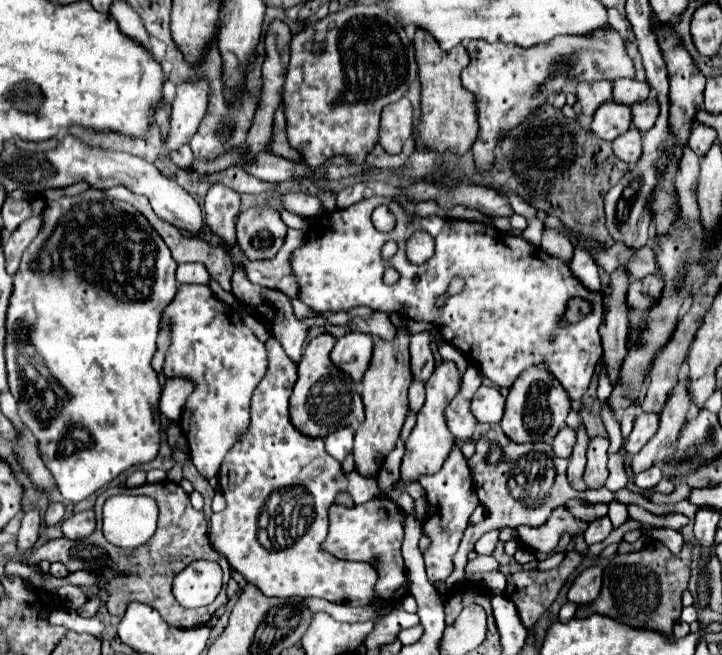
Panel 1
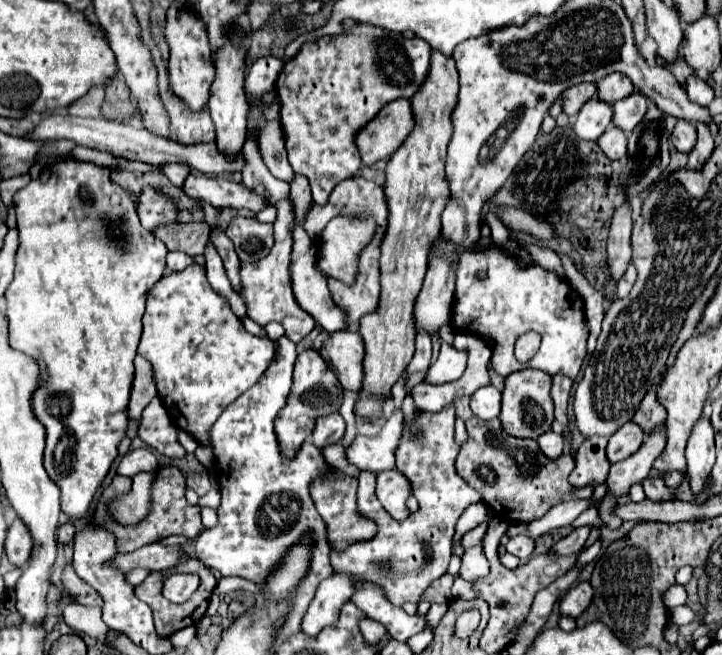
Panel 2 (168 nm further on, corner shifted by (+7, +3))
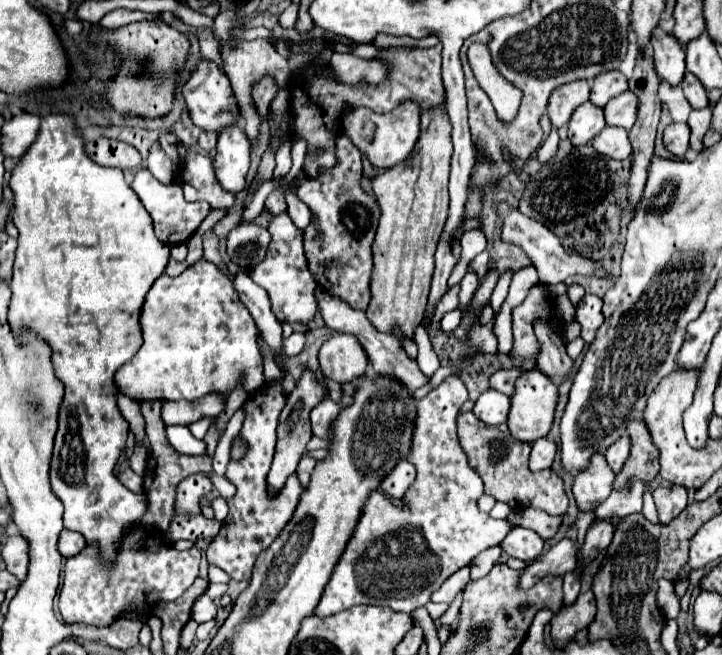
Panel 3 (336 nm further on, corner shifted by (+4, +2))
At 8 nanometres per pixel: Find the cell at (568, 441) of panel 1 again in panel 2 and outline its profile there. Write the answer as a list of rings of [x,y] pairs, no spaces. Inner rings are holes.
[[[547,431],[545,435],[541,435],[539,439],[537,439],[537,443],[539,443],[539,447],[541,447],[541,451],[547,455],[547,457],[559,457],[561,453],[563,453],[563,449],[565,449],[565,441],[563,441],[563,437],[559,435],[559,433],[555,433],[555,431]]]

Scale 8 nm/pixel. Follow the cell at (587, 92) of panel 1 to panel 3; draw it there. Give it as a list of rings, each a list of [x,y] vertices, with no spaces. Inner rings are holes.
[[[576,80],[576,82],[570,82],[570,84],[564,84],[564,86],[558,86],[552,94],[550,94],[550,100],[548,100],[548,108],[546,108],[546,114],[550,118],[550,124],[552,128],[560,128],[560,126],[566,126],[572,112],[584,104],[590,96],[590,84],[586,80]]]

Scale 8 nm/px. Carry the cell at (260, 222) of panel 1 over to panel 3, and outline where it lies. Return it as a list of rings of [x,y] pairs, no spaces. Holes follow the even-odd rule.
[[[240,224],[226,236],[226,254],[240,268],[254,268],[264,260],[270,234],[258,224]]]

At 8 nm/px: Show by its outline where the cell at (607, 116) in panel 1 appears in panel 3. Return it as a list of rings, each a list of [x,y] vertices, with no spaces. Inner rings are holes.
[[[584,102],[578,106],[570,118],[568,124],[568,140],[572,146],[584,146],[588,144],[600,130],[606,126],[602,108],[594,106],[592,102]]]

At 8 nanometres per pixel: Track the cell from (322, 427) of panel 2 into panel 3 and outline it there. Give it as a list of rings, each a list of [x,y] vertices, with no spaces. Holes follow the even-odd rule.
[[[324,398],[324,400],[312,410],[312,416],[310,416],[314,436],[318,436],[318,438],[322,438],[322,440],[328,440],[332,420],[338,416],[338,412],[340,412],[340,406],[338,406],[332,398]]]

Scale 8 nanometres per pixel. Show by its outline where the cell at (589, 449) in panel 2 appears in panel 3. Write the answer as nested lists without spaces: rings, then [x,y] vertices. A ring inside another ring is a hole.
[[[594,454],[590,466],[584,472],[576,474],[574,480],[574,498],[580,512],[594,512],[612,492],[614,472],[606,464],[602,454]]]

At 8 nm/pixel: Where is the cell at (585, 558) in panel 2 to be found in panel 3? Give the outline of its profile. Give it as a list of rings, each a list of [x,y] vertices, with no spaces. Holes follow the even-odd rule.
[[[568,572],[564,576],[564,606],[570,606],[572,600],[578,598],[580,594],[580,578],[576,578],[576,572]]]

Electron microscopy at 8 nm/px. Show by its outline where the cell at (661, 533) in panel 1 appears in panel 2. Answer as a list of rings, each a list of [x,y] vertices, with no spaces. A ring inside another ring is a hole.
[[[661,425],[661,429],[653,433],[653,437],[645,437],[637,453],[629,455],[625,461],[611,465],[611,471],[607,477],[609,491],[605,495],[605,501],[598,508],[599,517],[607,527],[617,529],[622,526],[623,521],[611,515],[611,511],[615,509],[615,497],[621,493],[627,493],[633,483],[643,483],[643,479],[649,475],[653,467],[653,461],[659,457],[663,445],[665,445],[665,425]]]

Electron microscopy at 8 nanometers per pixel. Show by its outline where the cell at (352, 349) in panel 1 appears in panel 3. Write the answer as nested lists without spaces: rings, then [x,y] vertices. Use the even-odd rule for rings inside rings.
[[[334,334],[326,340],[318,354],[320,370],[334,382],[352,382],[366,372],[368,358],[364,348],[350,334]]]

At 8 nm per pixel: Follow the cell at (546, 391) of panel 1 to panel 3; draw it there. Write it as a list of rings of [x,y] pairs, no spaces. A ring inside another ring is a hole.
[[[528,370],[516,380],[516,390],[512,396],[512,408],[508,414],[508,428],[510,434],[522,442],[534,442],[538,438],[544,438],[554,420],[554,410],[558,402],[558,386],[540,370]]]

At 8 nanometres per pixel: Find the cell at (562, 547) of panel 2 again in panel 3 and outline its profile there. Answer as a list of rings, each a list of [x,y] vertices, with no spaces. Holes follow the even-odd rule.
[[[568,538],[560,540],[546,554],[540,554],[532,564],[528,564],[518,580],[520,590],[530,590],[544,576],[564,576],[576,566],[576,544]]]

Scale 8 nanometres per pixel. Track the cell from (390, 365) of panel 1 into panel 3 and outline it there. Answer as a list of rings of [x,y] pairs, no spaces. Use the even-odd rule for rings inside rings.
[[[444,106],[424,110],[420,138],[410,158],[388,168],[370,182],[382,216],[372,246],[372,302],[366,314],[372,326],[380,332],[390,332],[392,326],[398,324],[408,336],[412,336],[424,316],[434,272],[434,252],[448,218],[448,170],[452,156],[450,132],[452,126]]]

